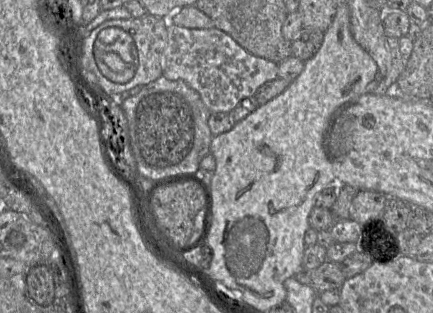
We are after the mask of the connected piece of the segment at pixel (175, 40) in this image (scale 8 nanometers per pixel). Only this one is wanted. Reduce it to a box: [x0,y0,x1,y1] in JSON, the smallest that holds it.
[163,21,278,113]

